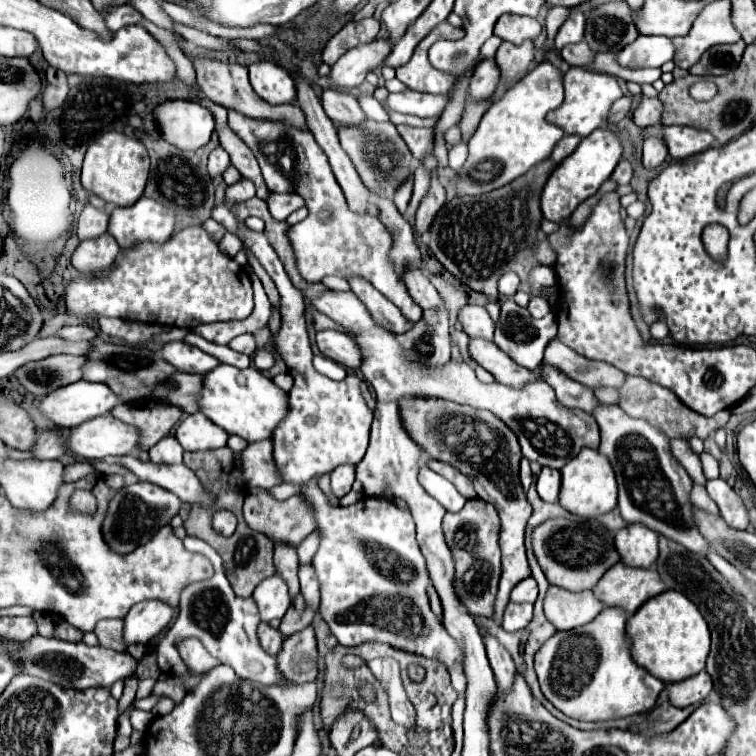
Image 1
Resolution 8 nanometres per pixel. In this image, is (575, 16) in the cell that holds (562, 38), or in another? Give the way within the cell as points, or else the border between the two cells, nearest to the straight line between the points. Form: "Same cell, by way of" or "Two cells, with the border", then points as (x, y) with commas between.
Same cell, by way of (563, 33), (571, 30), (579, 25)

